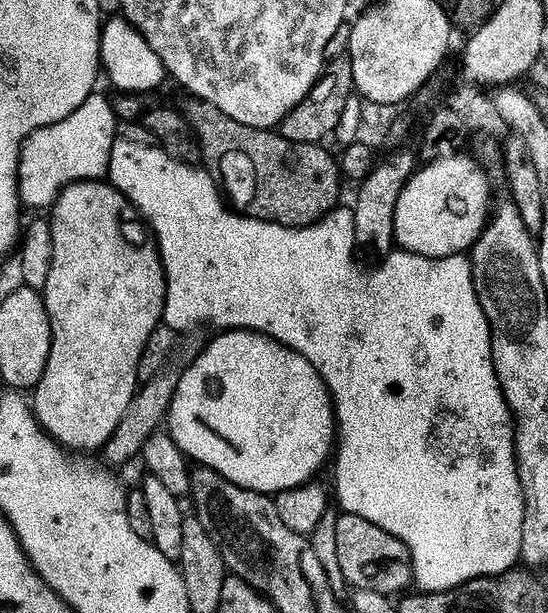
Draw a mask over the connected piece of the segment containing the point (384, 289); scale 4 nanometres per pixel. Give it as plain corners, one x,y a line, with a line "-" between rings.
94,92
89,98
82,100
82,104
78,104
78,108
70,112
70,116
62,116
62,120
54,120
54,124
46,124
30,132
30,136
26,136
20,149
20,159
16,169
20,201
25,207
51,207
60,195
60,190
66,188
71,182
100,180
105,177
104,173
107,170
107,181
131,202
133,211
139,217
141,214
148,221
147,229
150,234
152,229
151,237
154,239
156,249
160,251
160,263
164,265
166,282
163,325
177,332
195,327
192,326
195,322
217,326
215,329
220,332
254,330
257,334
264,334
267,338
281,342
283,346
289,346
294,352
306,356
310,364
314,364
332,398
332,409
338,427
338,449
334,454
334,459
336,458
335,501
336,498
340,501
339,509
343,513
362,516
370,520
370,524
378,524
378,528
390,532
404,544
410,559
411,581
413,583
416,581
421,591
435,592
459,588
471,578
491,575
494,568
505,565
503,562
508,550
504,546
516,548
520,545
524,523
524,489
520,486
520,475
516,473
516,439
512,413
508,411
508,405
504,399
504,393
500,391
498,376
494,372
492,363
492,333
474,288
472,263
464,254
451,254
445,258
427,258
421,254
412,254
409,250
394,248
379,259
380,266
374,267
373,270
360,270
359,264
352,259
352,250
354,254
357,244
354,240
351,209
330,210
323,218
311,222
309,226
279,226
257,218
246,218
226,205
217,183
213,182
207,170
196,164
180,162
155,144
150,146
134,144
134,140
118,137
117,118
111,110
109,99
105,95
100,95
100,92

